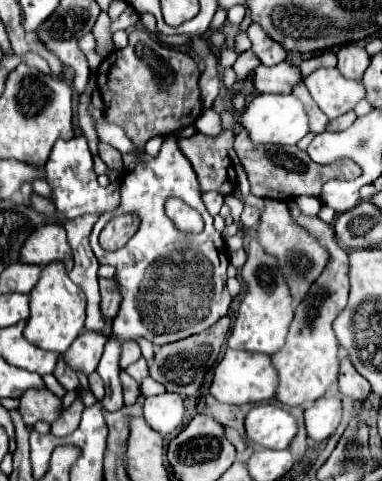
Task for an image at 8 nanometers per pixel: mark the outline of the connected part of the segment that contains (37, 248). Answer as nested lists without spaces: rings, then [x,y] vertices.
[[[48,223],[48,225],[42,225],[40,229],[36,229],[24,243],[20,261],[42,265],[42,267],[52,261],[64,261],[66,269],[70,271],[74,267],[74,255],[72,255],[70,243],[66,239],[64,227]]]

